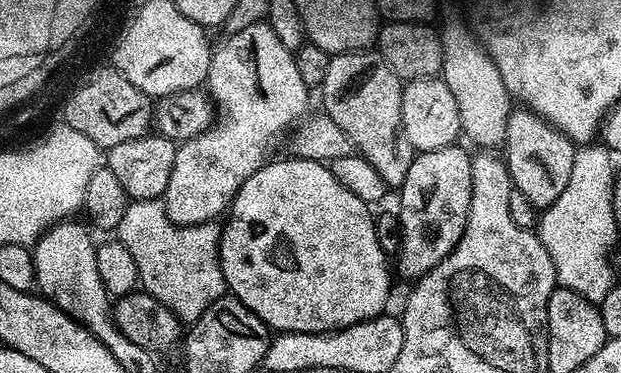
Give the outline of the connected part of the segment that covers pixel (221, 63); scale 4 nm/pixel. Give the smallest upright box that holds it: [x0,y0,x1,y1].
[163,23,310,225]

